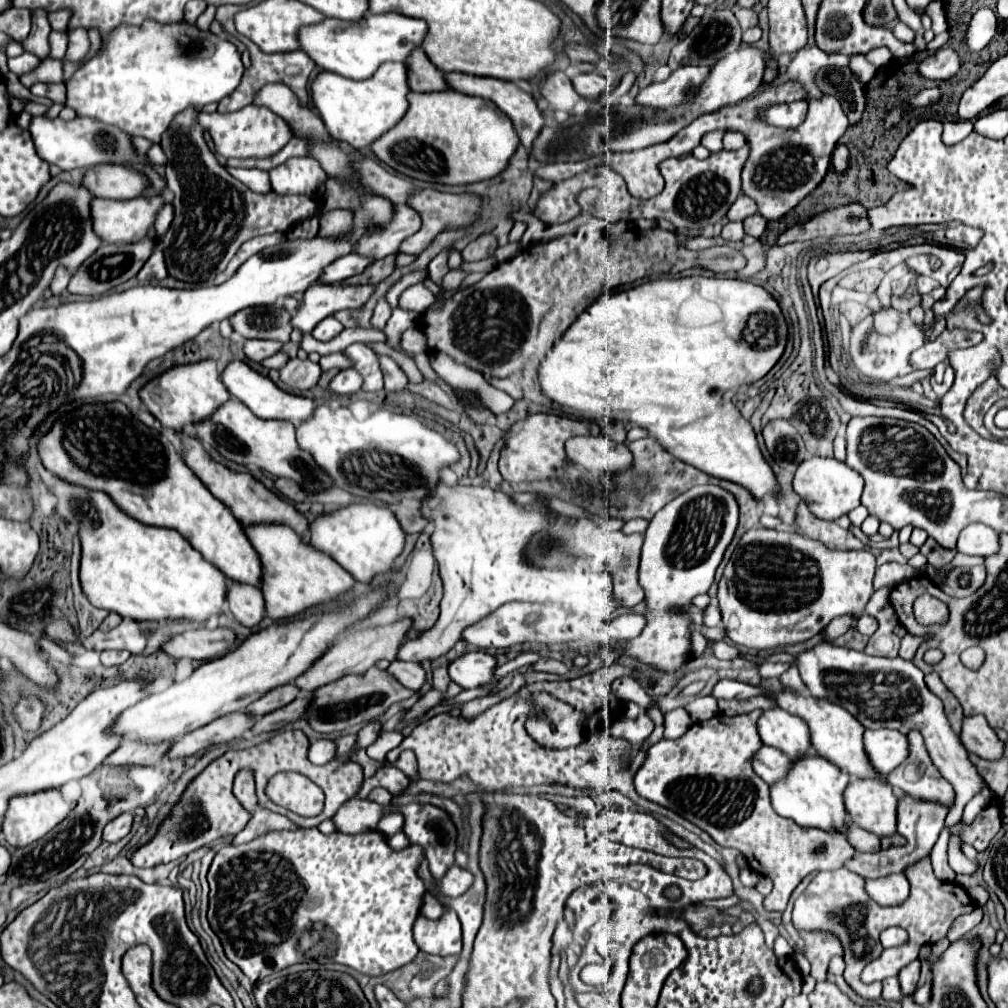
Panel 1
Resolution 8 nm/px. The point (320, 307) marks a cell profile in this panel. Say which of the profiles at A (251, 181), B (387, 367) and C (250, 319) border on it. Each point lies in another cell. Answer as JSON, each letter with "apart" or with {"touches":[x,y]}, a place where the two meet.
{"A":"apart","B":"apart","C":{"touches":[289,322]}}

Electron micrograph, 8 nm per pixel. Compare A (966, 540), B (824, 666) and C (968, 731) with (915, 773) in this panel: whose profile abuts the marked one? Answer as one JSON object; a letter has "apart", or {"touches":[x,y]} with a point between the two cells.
{"A":"apart","B":{"touches":[936,766]},"C":"apart"}

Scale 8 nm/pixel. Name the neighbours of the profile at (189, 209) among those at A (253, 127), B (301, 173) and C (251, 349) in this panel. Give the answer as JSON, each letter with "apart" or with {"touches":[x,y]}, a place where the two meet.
{"A":{"touches":[197,122]},"B":{"touches":[294,194]},"C":"apart"}

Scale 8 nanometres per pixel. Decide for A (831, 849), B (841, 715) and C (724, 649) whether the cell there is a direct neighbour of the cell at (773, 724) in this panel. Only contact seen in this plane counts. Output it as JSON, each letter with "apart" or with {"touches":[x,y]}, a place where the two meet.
{"A":{"touches":[758,729]},"B":{"touches":[804,722]},"C":"apart"}

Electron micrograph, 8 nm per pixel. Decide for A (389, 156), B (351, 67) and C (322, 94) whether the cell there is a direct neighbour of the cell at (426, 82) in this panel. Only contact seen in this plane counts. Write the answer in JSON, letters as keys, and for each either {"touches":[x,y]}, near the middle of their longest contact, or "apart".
{"A":{"touches":[430,92]},"B":{"touches":[411,53]},"C":{"touches":[408,77]}}

